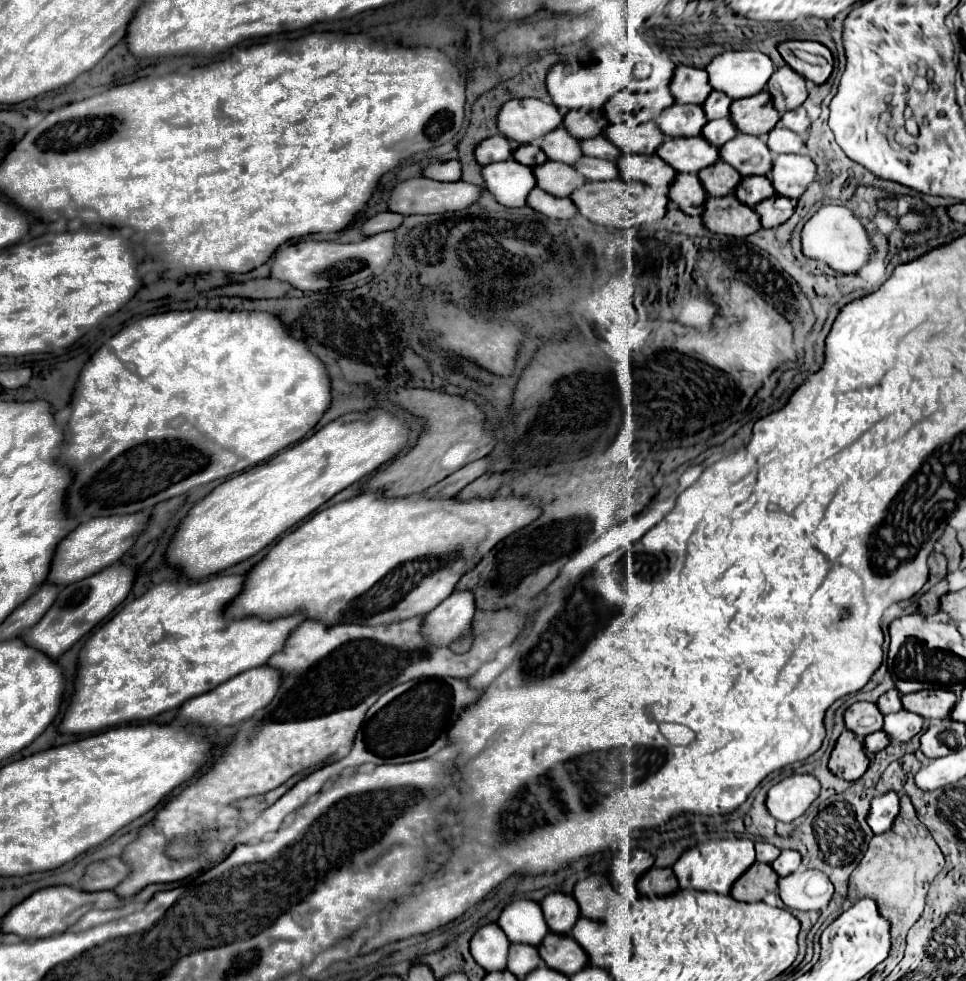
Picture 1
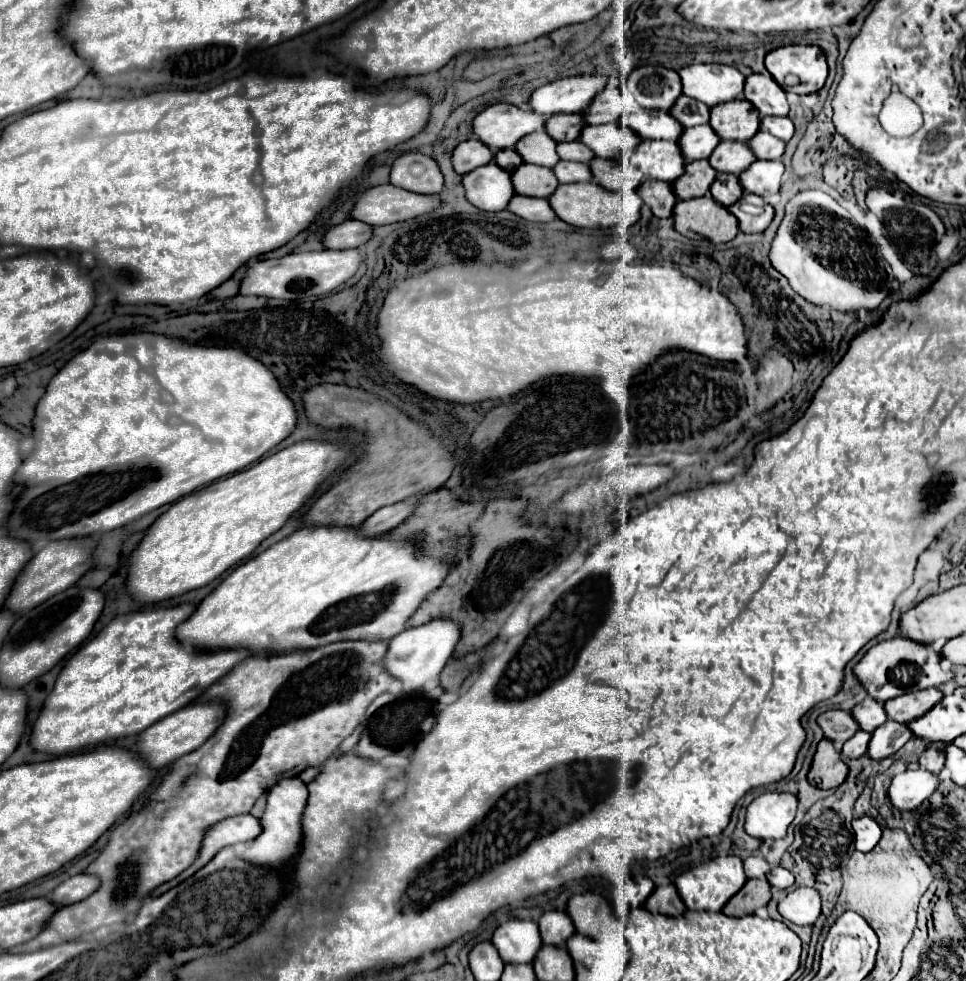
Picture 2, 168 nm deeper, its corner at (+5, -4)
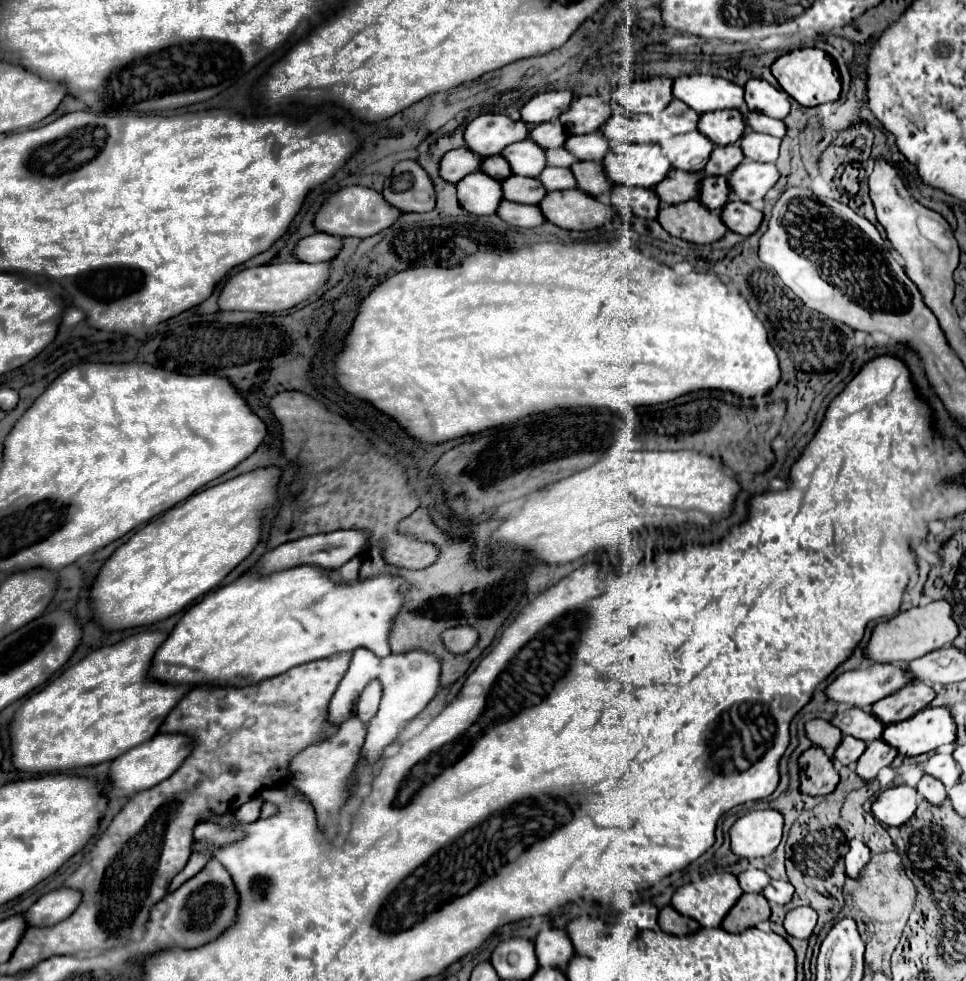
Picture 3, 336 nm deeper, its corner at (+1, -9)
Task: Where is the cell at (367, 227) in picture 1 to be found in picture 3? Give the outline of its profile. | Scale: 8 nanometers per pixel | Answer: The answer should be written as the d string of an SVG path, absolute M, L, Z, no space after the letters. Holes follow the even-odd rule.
M323 232L305 236L297 242L293 256L299 262L329 262L333 260L341 250L341 238L337 236L325 236Z

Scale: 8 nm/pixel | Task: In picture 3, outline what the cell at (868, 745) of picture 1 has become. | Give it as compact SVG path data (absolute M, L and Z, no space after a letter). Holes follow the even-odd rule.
M845 736L845 738L841 738L839 746L835 748L833 760L843 766L853 766L859 760L859 756L865 752L865 748L867 746L863 740L857 740L853 736Z

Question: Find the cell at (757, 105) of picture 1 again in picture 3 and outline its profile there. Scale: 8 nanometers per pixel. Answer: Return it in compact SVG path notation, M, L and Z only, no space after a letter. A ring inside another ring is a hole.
M739 110L707 112L699 118L697 130L717 146L737 142L745 134L745 120Z

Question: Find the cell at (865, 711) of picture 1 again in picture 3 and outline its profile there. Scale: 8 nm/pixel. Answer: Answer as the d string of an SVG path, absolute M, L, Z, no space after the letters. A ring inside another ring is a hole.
M821 718L805 722L805 736L815 746L823 748L829 756L837 748L837 744L841 742L841 732L837 732L837 728L833 728L833 724L829 724L827 720L821 720Z

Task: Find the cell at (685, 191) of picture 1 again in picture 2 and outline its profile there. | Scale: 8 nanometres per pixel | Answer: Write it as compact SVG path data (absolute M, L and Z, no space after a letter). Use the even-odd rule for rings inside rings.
M649 179L639 187L639 195L657 217L673 217L673 209L679 201L673 191L673 183Z

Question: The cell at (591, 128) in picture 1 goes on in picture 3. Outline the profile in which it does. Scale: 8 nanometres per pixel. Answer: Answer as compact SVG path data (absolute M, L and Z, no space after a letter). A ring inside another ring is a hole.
M545 122L545 124L539 124L535 126L531 132L529 132L529 138L539 144L543 150L549 150L549 148L559 148L565 144L565 138L569 134L565 132L565 128L561 128L559 122Z

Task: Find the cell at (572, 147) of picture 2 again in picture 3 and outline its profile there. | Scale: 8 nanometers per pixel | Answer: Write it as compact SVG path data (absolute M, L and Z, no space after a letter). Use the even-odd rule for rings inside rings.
M565 148L547 150L545 158L547 158L547 166L561 166L561 168L569 168L573 162L577 162Z

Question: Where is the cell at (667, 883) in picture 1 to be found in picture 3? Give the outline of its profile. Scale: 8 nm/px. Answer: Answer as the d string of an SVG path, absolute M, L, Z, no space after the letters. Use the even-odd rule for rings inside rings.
M665 906L665 908L659 912L659 926L661 926L663 932L673 934L673 936L693 934L693 932L697 932L697 930L701 928L695 920L681 916L681 914L675 912L671 906Z

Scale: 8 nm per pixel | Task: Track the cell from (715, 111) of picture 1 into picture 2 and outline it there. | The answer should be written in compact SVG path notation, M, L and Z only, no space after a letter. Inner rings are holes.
M681 95L681 99L677 99L677 103L673 105L671 111L673 111L673 115L677 115L677 119L681 119L683 127L693 127L693 125L709 123L711 107L707 107L705 103L697 101L697 99Z

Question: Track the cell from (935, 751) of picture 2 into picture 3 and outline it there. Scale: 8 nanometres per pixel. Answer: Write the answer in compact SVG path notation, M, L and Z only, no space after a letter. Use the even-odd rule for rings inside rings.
M923 776L921 782L917 784L917 792L933 806L941 806L947 800L945 786L939 780L933 780L931 776Z

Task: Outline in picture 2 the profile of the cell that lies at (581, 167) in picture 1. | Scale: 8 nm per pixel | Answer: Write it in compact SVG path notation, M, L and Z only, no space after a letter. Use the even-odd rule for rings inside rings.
M559 161L553 167L555 177L561 183L581 183L581 181L593 181L593 173L587 163L573 163L573 161Z

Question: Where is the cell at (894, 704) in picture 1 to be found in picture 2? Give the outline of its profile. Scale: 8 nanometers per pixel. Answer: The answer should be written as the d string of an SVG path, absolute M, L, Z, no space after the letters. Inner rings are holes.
M867 697L859 705L855 705L851 709L851 713L863 731L875 731L879 725L883 725L887 721L887 713L885 713L883 703L875 701L871 697Z

